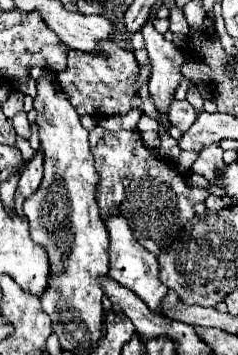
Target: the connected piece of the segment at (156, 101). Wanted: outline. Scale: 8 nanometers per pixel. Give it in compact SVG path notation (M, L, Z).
M153 19L145 21L141 33L143 33L145 47L147 47L151 65L153 65L153 75L149 79L149 95L151 95L155 109L159 111L159 123L163 125L165 131L169 131L171 123L167 119L167 111L183 79L183 75L179 75L181 71L179 67L185 63L185 55L183 51L175 47L175 43L167 41L153 27Z

